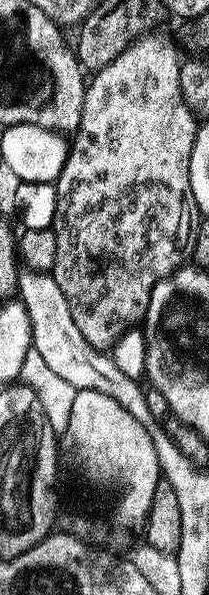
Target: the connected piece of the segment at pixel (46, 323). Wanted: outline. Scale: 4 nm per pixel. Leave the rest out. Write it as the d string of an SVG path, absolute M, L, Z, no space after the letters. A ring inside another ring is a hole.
M29 271L18 276L17 293L21 304L28 311L32 346L46 360L47 367L50 367L51 371L56 372L58 376L62 376L76 389L97 390L100 394L115 399L138 424L148 431L152 445L155 447L157 465L162 474L173 475L173 479L179 481L181 471L185 469L183 465L185 465L186 457L174 443L172 434L167 429L159 427L160 422L150 411L146 401L146 392L140 389L137 385L139 383L134 378L125 376L106 352L91 347L83 339L79 327L75 326L71 316L70 305L57 283L45 285L45 289L25 289L25 281L29 281Z

